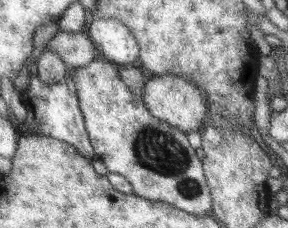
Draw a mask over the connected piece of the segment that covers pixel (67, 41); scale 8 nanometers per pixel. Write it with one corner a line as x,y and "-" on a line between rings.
60,29
44,45
45,49
56,53
68,68
80,68
100,58
99,49
85,31
75,33

